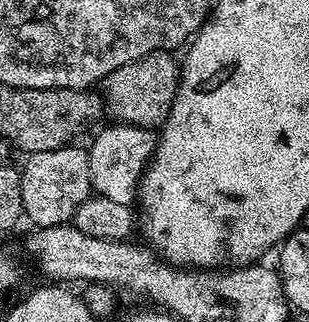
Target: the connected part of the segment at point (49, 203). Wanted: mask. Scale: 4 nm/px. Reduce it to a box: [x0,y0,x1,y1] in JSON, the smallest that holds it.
[21,144,93,228]

